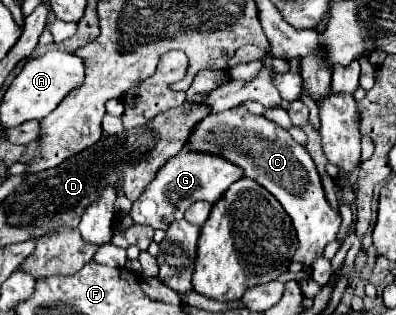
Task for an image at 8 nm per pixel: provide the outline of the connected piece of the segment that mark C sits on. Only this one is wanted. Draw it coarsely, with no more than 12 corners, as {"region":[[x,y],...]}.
{"region":[[245,107],[203,119],[187,147],[229,157],[281,201],[293,261],[341,229],[303,145]]}

